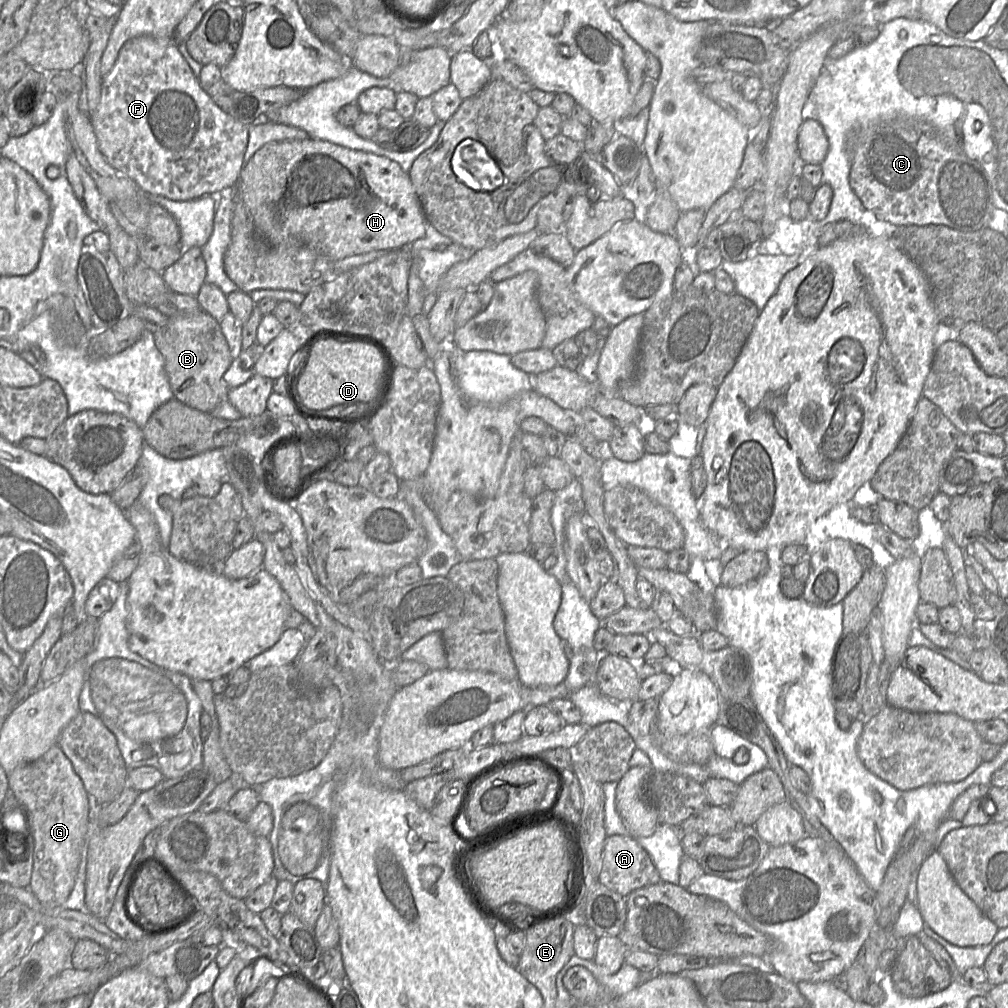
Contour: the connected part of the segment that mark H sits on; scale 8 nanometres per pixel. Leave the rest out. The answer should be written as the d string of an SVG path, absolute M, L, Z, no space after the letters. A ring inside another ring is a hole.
M308 137L301 140L266 143L254 153L246 164L244 164L233 190L235 192L235 203L236 201L242 202L253 220L256 231L270 244L277 247L305 245L328 257L332 261L343 260L349 256L365 254L375 250L393 250L402 247L410 247L413 242L423 238L426 233L426 218L412 186L409 174L404 172L398 163L384 156L353 150L328 141Z

